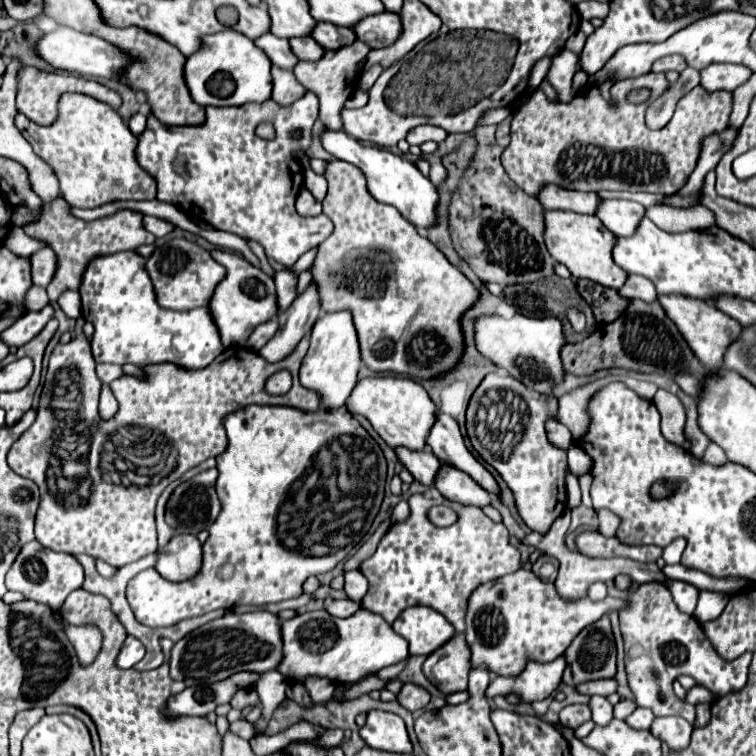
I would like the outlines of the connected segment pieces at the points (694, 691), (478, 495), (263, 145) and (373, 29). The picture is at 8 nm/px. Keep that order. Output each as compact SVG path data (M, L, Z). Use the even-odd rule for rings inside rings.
M695 685L688 690L685 700L687 700L689 704L701 704L701 702L711 702L713 695L709 690L703 688L703 686Z
M443 464L441 472L437 474L435 488L447 500L453 500L459 504L477 506L477 508L485 508L491 504L491 494L487 490L479 488L479 484L471 480L471 476L467 476L465 472L459 472L459 468L451 468L449 464Z
M308 91L304 97L293 102L291 106L279 106L279 104L275 104L273 100L267 100L267 102L263 102L263 104L243 104L243 106L223 106L223 108L219 108L219 106L207 106L207 114L213 114L213 116L209 116L205 124L193 126L193 128L191 128L191 126L167 126L167 124L161 124L161 122L155 120L155 116L149 112L149 114L147 114L147 128L143 130L143 134L139 134L137 162L155 178L155 182L157 182L157 200L175 204L175 206L177 206L179 210L183 210L189 218L209 222L209 224L213 224L217 230L227 230L227 232L233 232L233 234L237 234L237 236L241 236L241 238L253 238L253 240L257 240L257 242L265 248L267 258L273 258L273 260L281 262L283 266L293 266L293 264L299 260L299 256L303 256L303 254L305 254L307 250L311 250L313 246L321 244L321 242L331 234L331 230L333 230L333 224L331 224L331 220L329 220L327 216L321 214L321 216L309 218L309 216L299 216L297 210L295 210L295 198L297 198L297 194L299 194L299 190L301 190L301 186L303 186L303 166L301 166L301 162L297 162L297 158L295 158L293 152L306 150L311 146L311 142L313 142L313 124L315 124L317 116L319 116L317 110L319 110L319 100L317 100L315 94L311 94L311 92ZM261 122L271 122L271 124L273 124L273 128L275 128L275 138L273 138L273 140L261 140L261 138L255 134L255 128L257 128ZM293 130L299 130L301 132L300 140L291 140L291 138L289 138L289 134L291 134Z
M381 12L367 16L357 24L357 40L369 44L369 48L387 48L395 44L399 32L403 32L401 16L395 12Z

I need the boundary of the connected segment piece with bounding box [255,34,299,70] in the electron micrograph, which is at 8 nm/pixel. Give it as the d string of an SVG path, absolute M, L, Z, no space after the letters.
M263 34L261 38L255 40L255 44L259 48L265 50L265 54L269 56L269 60L279 66L279 68L287 68L287 70L293 70L295 68L295 62L299 62L299 58L295 54L291 54L291 46L289 46L289 40L283 40L283 38L277 38L273 34Z

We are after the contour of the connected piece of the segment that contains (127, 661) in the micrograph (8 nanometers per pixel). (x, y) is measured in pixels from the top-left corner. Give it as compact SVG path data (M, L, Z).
M127 636L125 644L123 644L123 648L121 648L117 666L119 666L119 668L133 668L143 656L145 656L145 648L143 648L141 640L137 640L135 636Z

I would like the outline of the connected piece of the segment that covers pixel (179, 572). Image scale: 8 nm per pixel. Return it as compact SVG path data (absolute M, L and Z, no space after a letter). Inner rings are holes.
M177 534L165 548L159 548L159 560L155 568L167 580L181 582L195 578L201 570L201 562L203 550L197 536Z

